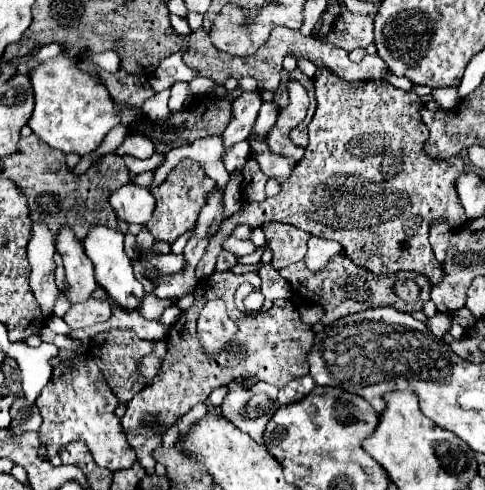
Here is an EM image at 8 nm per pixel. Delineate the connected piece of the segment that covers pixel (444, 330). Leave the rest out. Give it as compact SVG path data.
M436 314L436 316L432 316L432 318L428 318L426 320L426 326L436 334L436 336L440 336L440 338L444 338L444 334L448 334L450 332L450 316L446 316L446 314Z

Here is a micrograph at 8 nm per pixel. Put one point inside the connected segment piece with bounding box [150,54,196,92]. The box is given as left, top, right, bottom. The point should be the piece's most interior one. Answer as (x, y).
(172, 69)

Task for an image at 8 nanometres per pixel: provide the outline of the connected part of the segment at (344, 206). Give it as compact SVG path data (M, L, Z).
M324 66L314 74L314 90L318 106L308 124L310 142L304 158L292 170L282 192L264 202L244 202L242 208L220 226L220 230L232 232L238 222L252 228L262 226L264 222L286 222L312 236L340 242L352 262L374 274L394 276L398 270L414 270L426 274L432 284L440 282L442 268L432 254L428 230L432 222L464 224L464 208L460 206L454 182L458 174L464 172L466 162L458 154L450 158L426 154L424 144L430 130L420 118L424 102L416 92L408 94L388 82L348 82Z

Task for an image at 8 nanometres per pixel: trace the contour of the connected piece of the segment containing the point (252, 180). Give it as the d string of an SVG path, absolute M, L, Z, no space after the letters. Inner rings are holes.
M250 158L244 166L244 180L240 184L240 190L244 194L246 200L264 200L264 186L268 182L268 176L260 170L258 162L254 158Z

